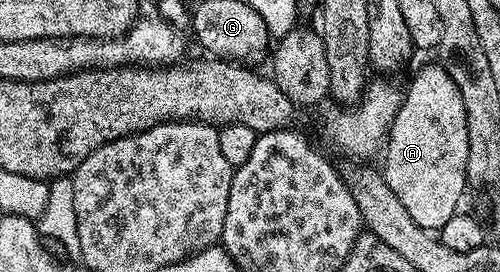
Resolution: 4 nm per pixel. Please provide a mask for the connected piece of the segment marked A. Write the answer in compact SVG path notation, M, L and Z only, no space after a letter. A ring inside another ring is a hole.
M439 62L428 63L412 79L412 84L404 91L404 101L392 126L388 131L388 142L382 152L382 174L386 185L394 192L394 197L402 201L402 206L410 217L414 217L414 225L433 233L439 233L450 221L450 217L458 214L456 207L464 195L464 187L468 181L468 130L466 129L466 105L462 105L462 93L458 93L458 85L454 85L454 77L446 73Z

